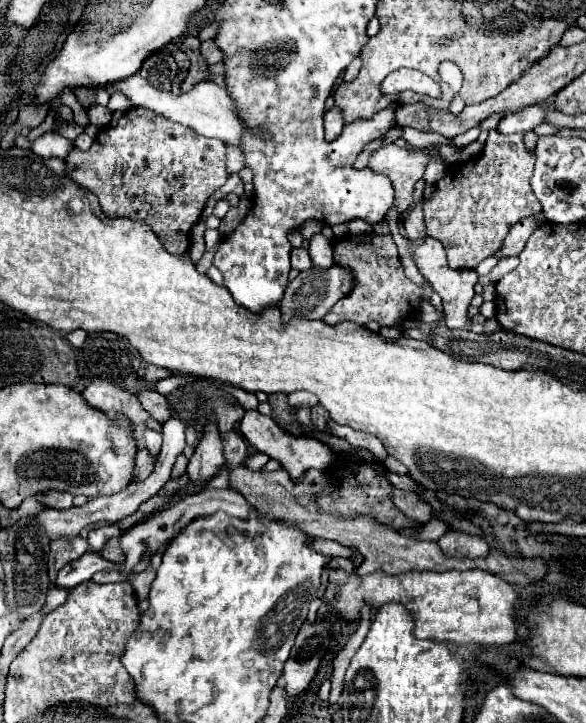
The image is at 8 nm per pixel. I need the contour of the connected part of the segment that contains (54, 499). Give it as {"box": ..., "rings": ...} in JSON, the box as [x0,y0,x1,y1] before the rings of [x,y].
{"box":[37,491,73,509],"rings":[[[47,491],[47,493],[37,493],[37,499],[51,509],[69,509],[73,503],[73,497],[69,493],[59,493],[59,491]]]}

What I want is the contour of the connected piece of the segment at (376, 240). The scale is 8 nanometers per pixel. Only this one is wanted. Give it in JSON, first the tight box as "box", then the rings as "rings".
{"box":[323,235,433,327],"rings":[[[349,235],[335,243],[335,263],[341,267],[349,267],[355,275],[353,291],[339,299],[333,309],[323,317],[325,323],[335,325],[341,321],[353,321],[357,325],[367,325],[369,321],[377,321],[381,327],[401,323],[411,315],[411,307],[419,309],[423,299],[429,299],[433,289],[427,283],[425,287],[417,287],[407,279],[403,265],[397,255],[397,245],[391,235]]]}

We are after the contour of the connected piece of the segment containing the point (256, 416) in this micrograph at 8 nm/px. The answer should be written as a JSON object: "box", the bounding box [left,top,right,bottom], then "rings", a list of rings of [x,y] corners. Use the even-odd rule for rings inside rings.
{"box":[239,411,333,481],"rings":[[[247,411],[245,417],[241,419],[239,423],[239,431],[243,433],[243,437],[261,453],[269,455],[271,459],[279,461],[281,467],[291,475],[291,481],[297,481],[307,469],[315,467],[319,471],[325,471],[331,461],[333,461],[333,451],[321,443],[319,439],[313,439],[313,437],[303,437],[303,439],[297,439],[297,437],[291,437],[287,433],[283,433],[277,423],[265,415],[261,415],[259,411]]]}

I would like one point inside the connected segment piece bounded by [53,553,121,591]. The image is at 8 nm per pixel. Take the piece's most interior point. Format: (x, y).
(84, 568)

